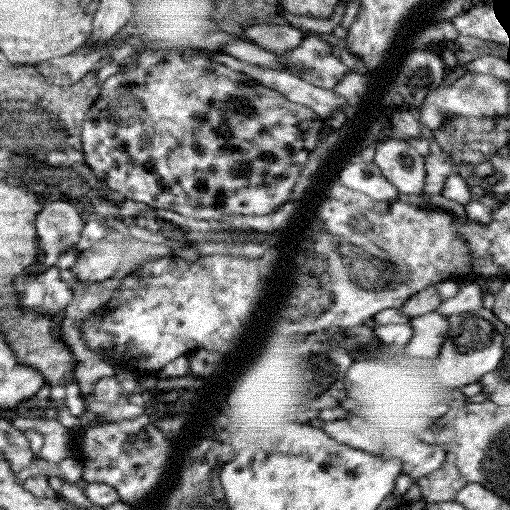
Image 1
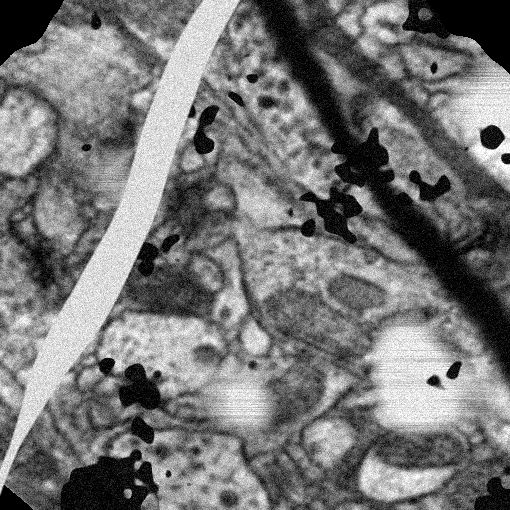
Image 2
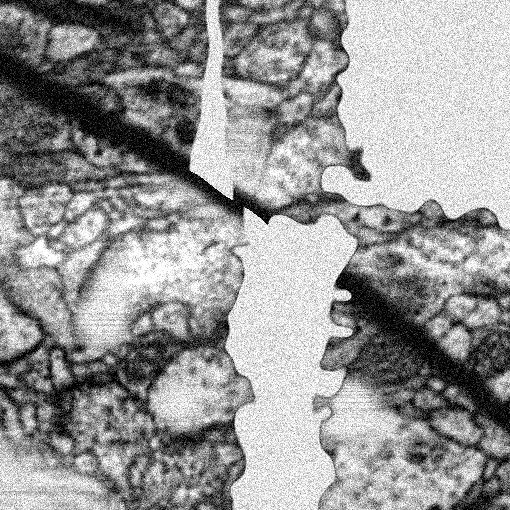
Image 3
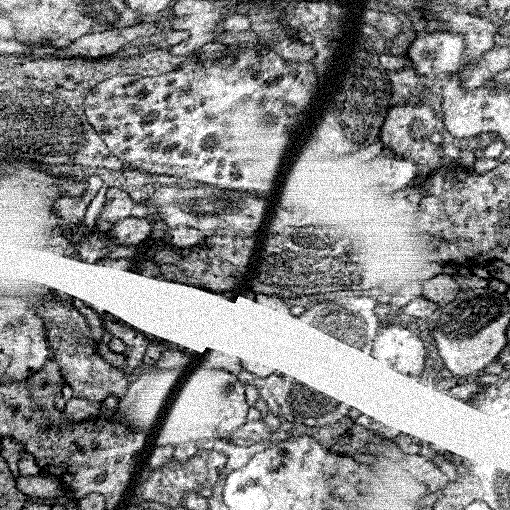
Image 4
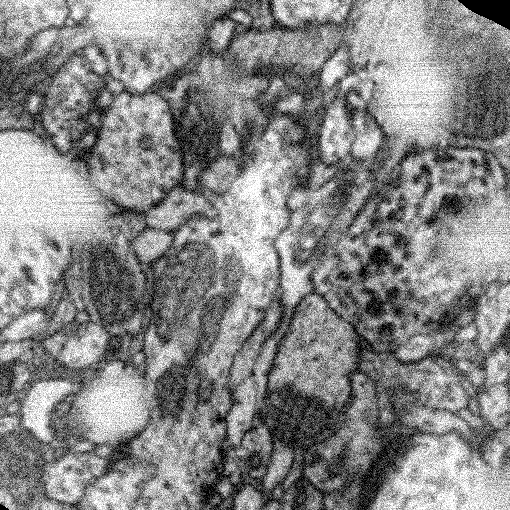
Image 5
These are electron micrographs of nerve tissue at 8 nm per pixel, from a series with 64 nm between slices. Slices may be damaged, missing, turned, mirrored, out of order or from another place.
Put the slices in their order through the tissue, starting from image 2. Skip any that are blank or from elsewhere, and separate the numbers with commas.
2, 4, 5, 3, 1

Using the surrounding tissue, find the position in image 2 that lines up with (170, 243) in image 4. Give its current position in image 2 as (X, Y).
(205, 192)

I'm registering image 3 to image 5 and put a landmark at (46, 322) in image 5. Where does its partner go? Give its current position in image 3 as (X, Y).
(451, 415)

